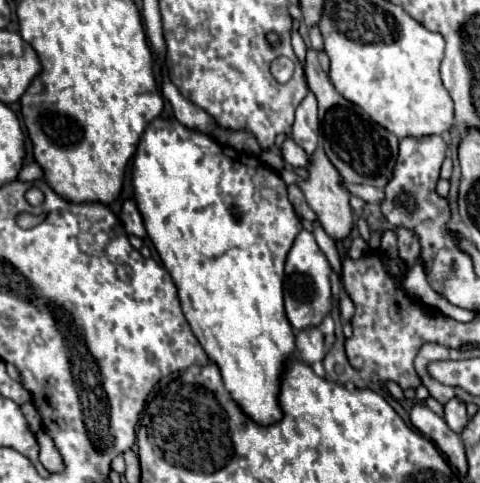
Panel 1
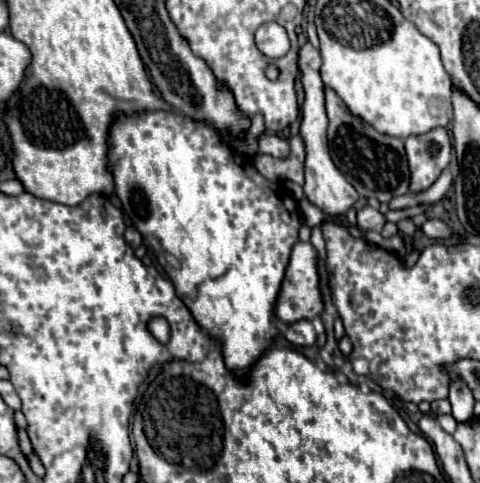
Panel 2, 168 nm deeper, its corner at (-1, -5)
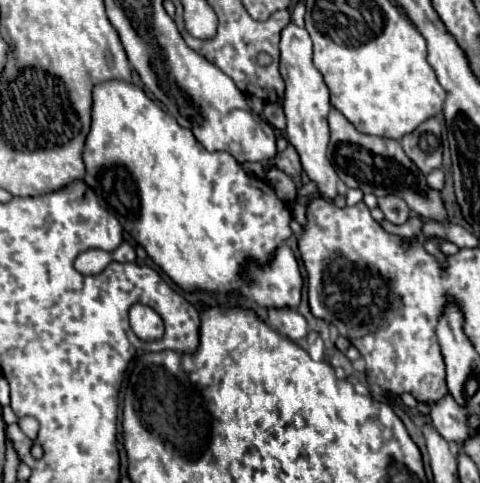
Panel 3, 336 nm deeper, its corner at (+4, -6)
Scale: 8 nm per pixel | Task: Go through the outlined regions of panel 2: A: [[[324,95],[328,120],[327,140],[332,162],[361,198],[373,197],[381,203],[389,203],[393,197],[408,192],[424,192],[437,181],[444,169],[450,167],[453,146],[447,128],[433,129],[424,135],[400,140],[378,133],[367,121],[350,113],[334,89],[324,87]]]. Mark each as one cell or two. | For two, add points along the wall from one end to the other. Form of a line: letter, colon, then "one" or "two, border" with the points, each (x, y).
A: two, border (403, 140), (409, 171), (409, 191)

